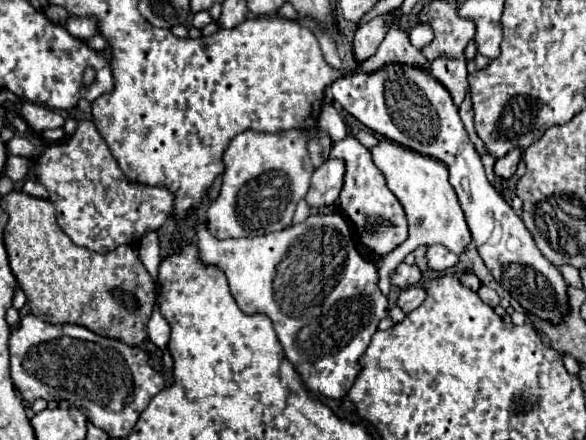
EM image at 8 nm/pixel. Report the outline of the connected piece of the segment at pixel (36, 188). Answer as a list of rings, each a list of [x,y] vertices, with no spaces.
[[[27,179],[25,185],[23,185],[23,191],[25,191],[27,195],[39,197],[39,199],[47,199],[47,189],[45,189],[39,181],[35,181],[35,179]]]

